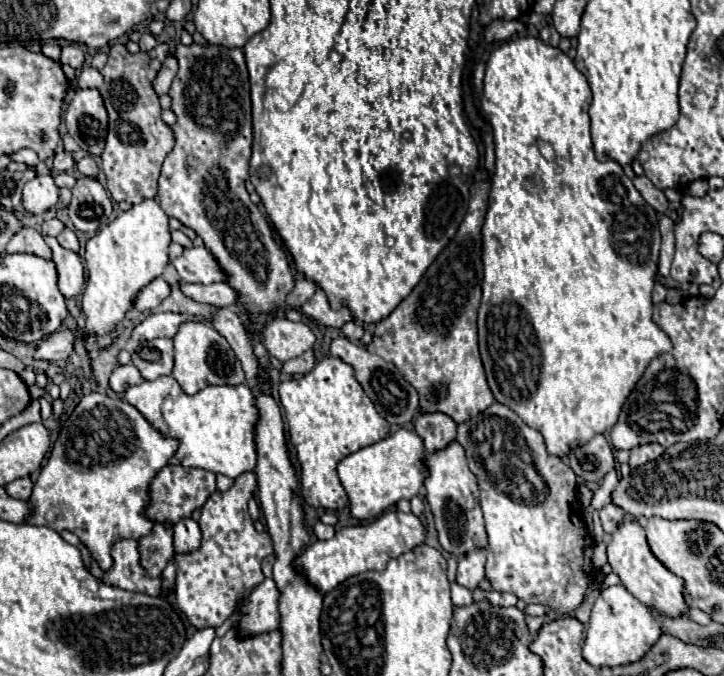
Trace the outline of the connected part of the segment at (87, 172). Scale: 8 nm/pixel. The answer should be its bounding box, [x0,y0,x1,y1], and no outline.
[77,156,99,178]

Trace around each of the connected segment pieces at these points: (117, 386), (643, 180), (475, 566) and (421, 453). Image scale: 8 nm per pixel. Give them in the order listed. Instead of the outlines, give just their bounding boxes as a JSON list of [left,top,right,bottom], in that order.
[[109,364,143,392],[633,176,667,212],[457,548,485,590],[339,428,429,520]]

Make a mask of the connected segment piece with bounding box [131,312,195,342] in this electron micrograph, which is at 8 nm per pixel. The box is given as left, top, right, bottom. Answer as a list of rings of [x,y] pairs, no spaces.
[[[165,312],[165,314],[149,314],[143,322],[139,322],[133,332],[131,332],[131,340],[153,340],[153,338],[173,338],[177,328],[187,322],[187,320],[195,320],[193,316],[187,314],[173,314],[173,312]]]

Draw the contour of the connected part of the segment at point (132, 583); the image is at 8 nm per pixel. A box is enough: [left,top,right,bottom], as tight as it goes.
[103,540,161,596]

